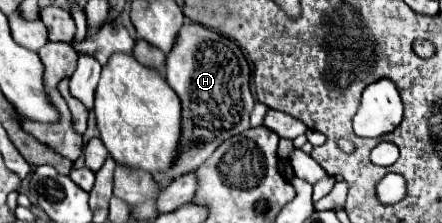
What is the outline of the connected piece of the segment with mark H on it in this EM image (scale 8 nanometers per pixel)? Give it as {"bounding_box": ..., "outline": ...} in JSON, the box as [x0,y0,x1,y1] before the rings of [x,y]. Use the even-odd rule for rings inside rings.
{"bounding_box":[153,23,255,183],"outline":[[[187,23],[181,29],[177,45],[167,55],[165,79],[183,103],[183,139],[175,167],[167,175],[153,175],[157,183],[163,183],[165,177],[171,181],[201,167],[225,139],[249,129],[249,115],[255,105],[249,89],[251,69],[243,51],[225,35],[199,23]]]}

